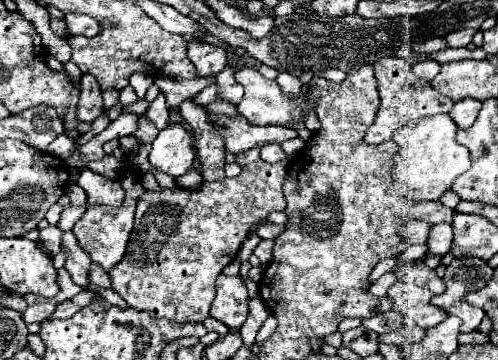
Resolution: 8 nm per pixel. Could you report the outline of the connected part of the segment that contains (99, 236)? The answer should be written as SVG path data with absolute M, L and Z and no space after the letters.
M126 170L124 174L120 174L118 182L122 184L122 188L126 188L126 200L122 202L122 208L106 208L104 204L90 206L86 210L86 214L72 228L78 244L82 244L82 250L90 256L92 262L102 266L106 272L110 272L110 268L114 268L118 264L118 260L122 260L122 256L126 254L128 238L130 238L132 226L134 226L134 208L142 196L142 192L146 192L140 176L134 174L132 170Z

